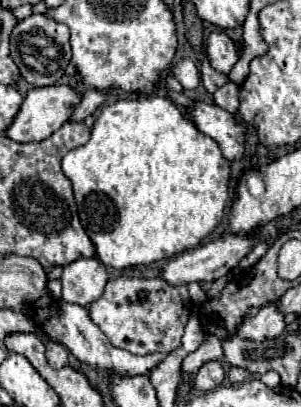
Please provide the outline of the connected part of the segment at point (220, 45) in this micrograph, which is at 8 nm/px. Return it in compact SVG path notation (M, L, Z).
M212 31L206 39L206 55L208 55L208 61L210 65L228 75L230 69L236 65L238 61L238 53L236 53L236 47L232 43L232 39L222 33L222 31Z

